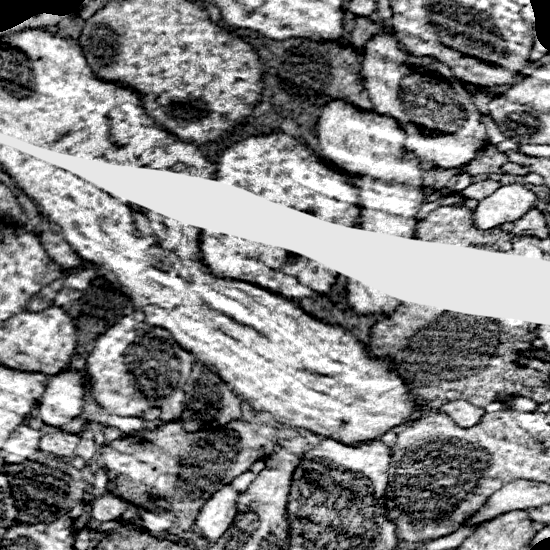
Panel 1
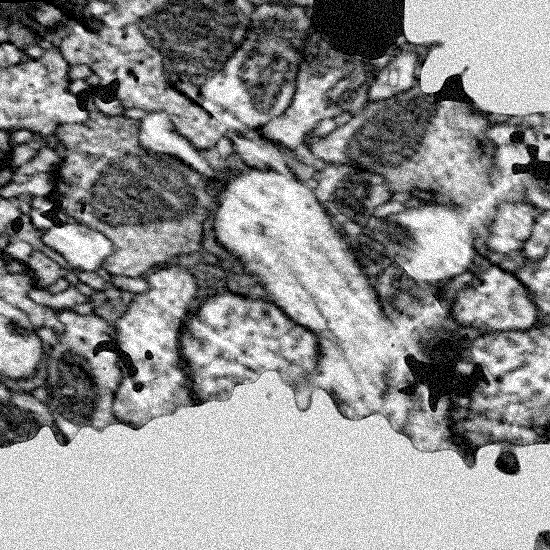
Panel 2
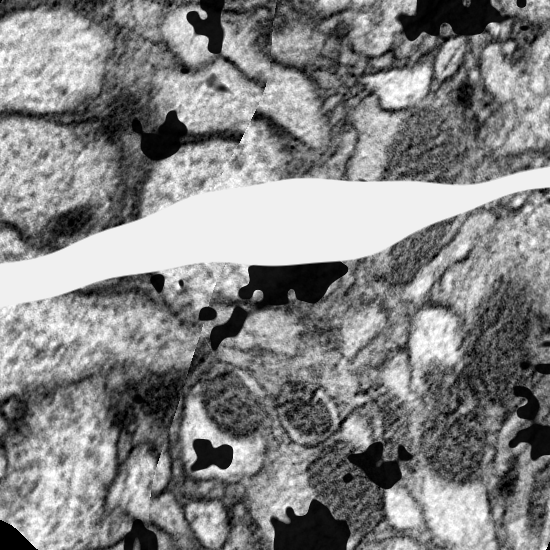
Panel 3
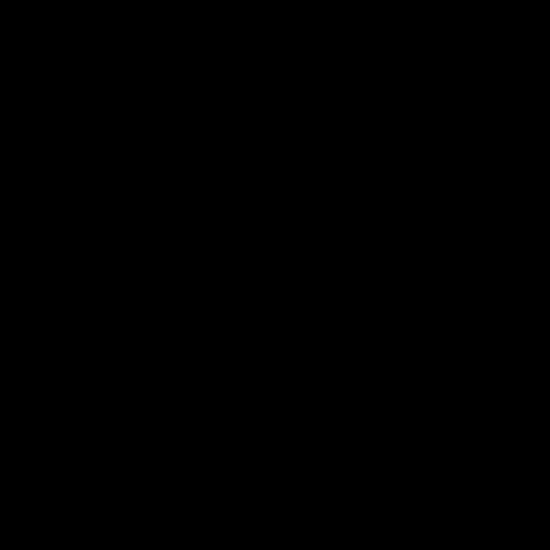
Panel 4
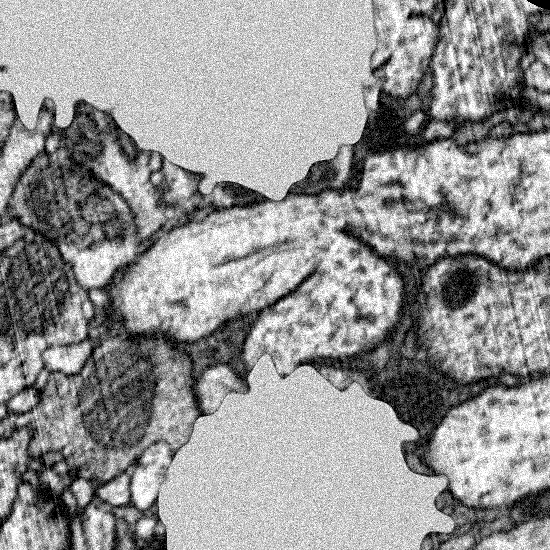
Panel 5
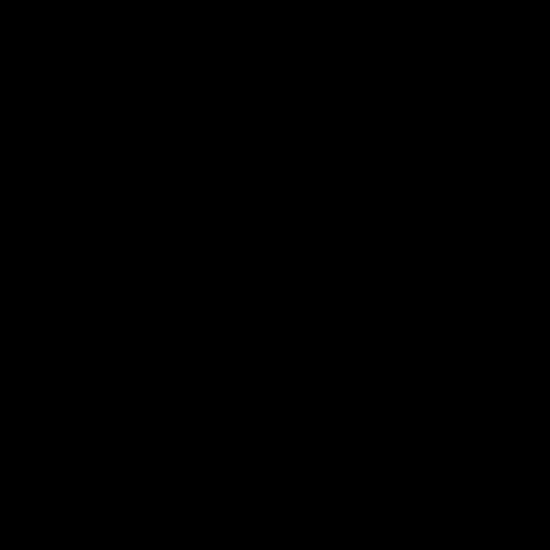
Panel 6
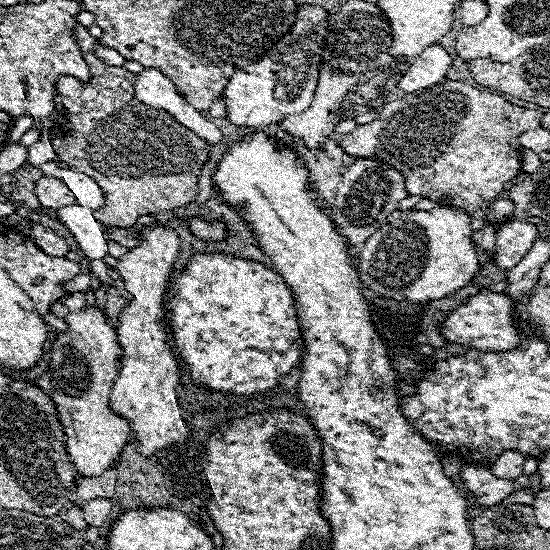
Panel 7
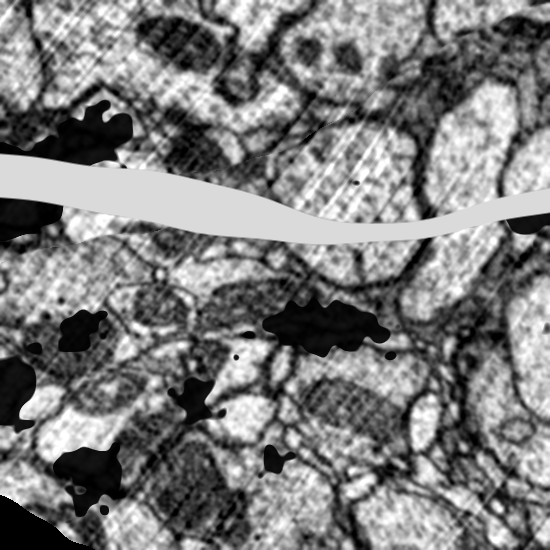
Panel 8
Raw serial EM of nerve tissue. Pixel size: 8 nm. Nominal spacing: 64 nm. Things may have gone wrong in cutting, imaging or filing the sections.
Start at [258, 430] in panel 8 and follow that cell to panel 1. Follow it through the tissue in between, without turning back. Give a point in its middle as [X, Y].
[334, 507]

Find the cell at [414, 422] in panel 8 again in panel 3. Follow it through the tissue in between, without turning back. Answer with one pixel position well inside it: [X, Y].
[398, 89]

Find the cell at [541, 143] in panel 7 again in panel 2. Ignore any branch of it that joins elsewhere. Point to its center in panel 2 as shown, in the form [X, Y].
[498, 135]

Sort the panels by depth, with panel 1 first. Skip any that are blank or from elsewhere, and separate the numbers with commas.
1, 5, 2, 7, 3, 8

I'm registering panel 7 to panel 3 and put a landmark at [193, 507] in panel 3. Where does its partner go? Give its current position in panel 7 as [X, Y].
[506, 259]

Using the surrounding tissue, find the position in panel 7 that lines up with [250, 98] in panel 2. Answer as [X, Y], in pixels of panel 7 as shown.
[276, 89]

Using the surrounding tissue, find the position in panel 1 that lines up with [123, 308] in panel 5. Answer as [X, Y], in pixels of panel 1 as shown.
[374, 408]

